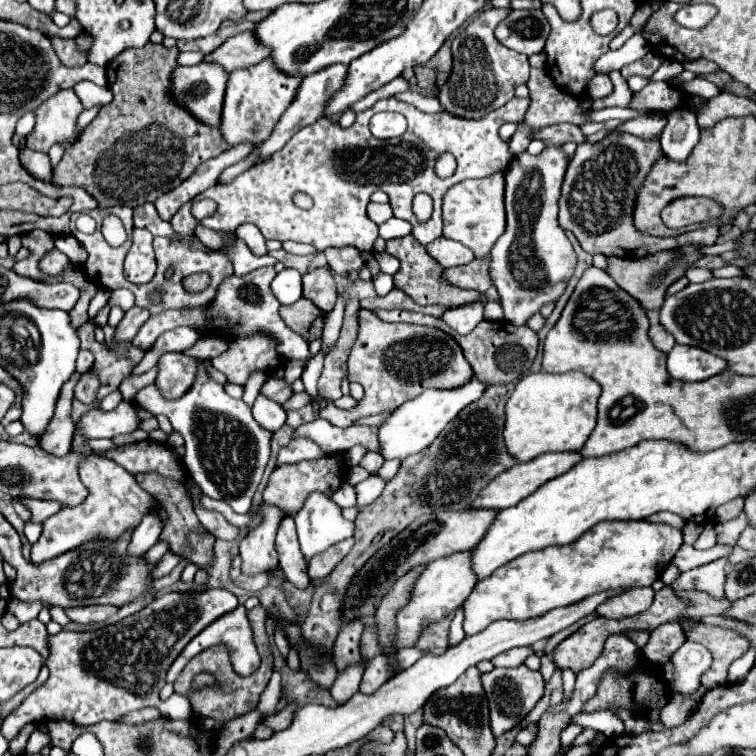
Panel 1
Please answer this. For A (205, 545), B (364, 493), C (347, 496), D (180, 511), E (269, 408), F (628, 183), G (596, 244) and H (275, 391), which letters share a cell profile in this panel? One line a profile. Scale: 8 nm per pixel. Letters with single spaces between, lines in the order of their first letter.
A D
B
C
E
F G
H

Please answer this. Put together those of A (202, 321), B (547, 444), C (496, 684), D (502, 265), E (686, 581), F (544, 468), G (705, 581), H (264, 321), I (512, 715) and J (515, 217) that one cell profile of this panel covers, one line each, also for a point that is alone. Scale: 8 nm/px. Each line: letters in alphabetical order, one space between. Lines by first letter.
A H
B
C I
D J
E G
F

